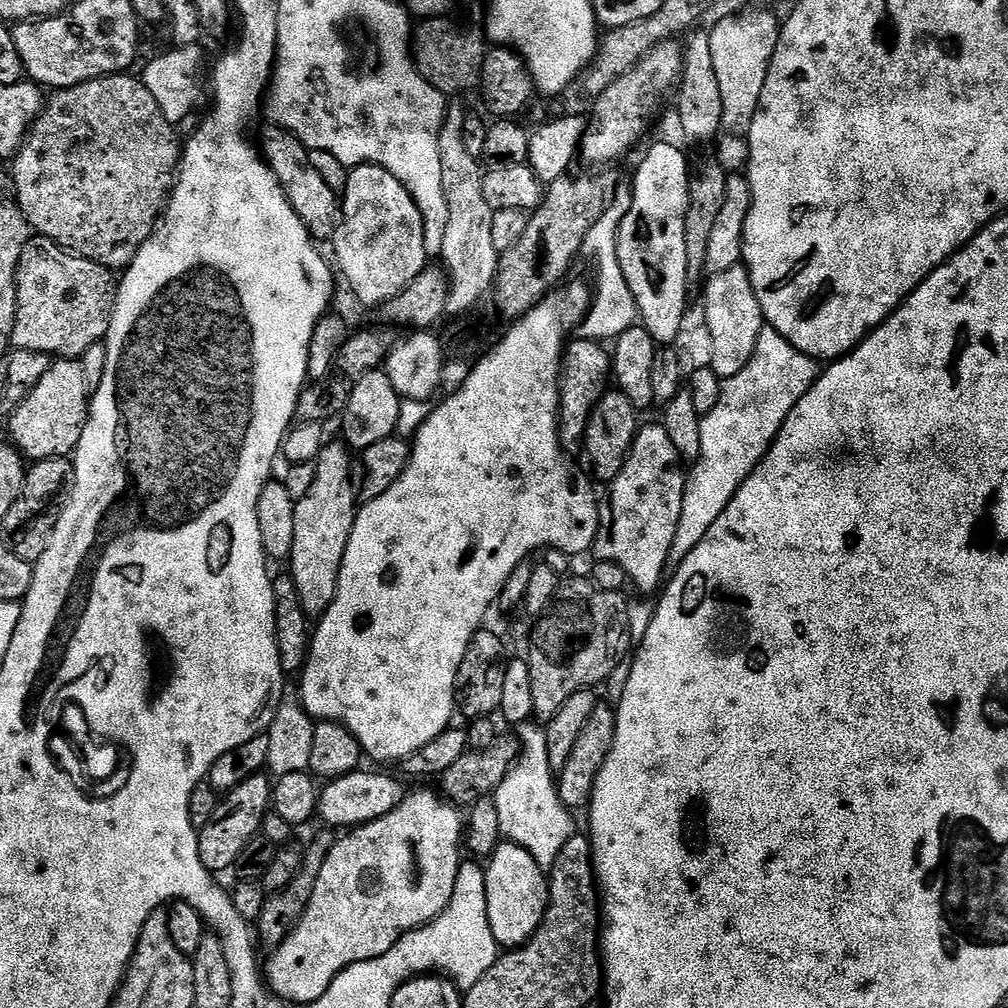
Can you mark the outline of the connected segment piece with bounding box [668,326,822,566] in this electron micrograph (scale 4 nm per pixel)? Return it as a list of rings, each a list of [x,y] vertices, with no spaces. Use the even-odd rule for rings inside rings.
[[[764,327],[762,334],[758,334],[758,346],[754,346],[754,354],[738,374],[727,377],[720,385],[718,394],[718,406],[710,410],[700,421],[702,430],[702,446],[700,447],[700,456],[691,465],[692,473],[689,471],[684,485],[684,501],[682,502],[682,518],[678,518],[678,534],[674,534],[674,546],[670,546],[669,565],[675,566],[706,538],[706,530],[718,522],[718,514],[730,506],[736,491],[746,482],[746,478],[760,464],[761,458],[768,453],[768,447],[776,441],[776,435],[782,430],[790,410],[798,406],[798,402],[810,390],[810,386],[816,383],[822,371],[821,365],[813,358],[802,354],[778,330]]]

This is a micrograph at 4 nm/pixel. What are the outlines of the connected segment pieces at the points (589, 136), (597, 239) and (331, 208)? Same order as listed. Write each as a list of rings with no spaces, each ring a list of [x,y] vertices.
[[[667,40],[650,50],[622,78],[618,78],[601,96],[595,97],[592,117],[587,117],[584,137],[580,143],[579,159],[593,160],[596,166],[612,166],[648,132],[648,123],[656,116],[660,103],[677,91],[684,74],[684,51],[676,40]]]
[[[599,224],[592,227],[581,248],[583,255],[588,256],[594,262],[597,276],[592,305],[579,325],[578,334],[581,339],[612,342],[639,321],[639,312],[637,303],[634,301],[634,294],[631,293],[629,283],[626,282],[625,275],[622,274],[621,263],[618,262],[618,226],[606,225]]]
[[[268,126],[264,137],[258,140],[258,147],[265,162],[272,167],[272,173],[280,179],[282,190],[313,241],[327,241],[338,223],[338,193],[327,185],[326,178],[318,174],[310,164],[309,149],[294,134],[275,126]]]

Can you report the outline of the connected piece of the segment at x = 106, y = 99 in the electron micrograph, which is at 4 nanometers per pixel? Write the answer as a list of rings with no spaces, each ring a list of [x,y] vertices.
[[[132,74],[106,76],[102,80],[82,82],[73,88],[61,88],[53,91],[47,97],[36,121],[28,129],[24,143],[20,145],[20,151],[11,161],[11,164],[13,163],[12,184],[16,187],[14,199],[20,205],[22,214],[28,219],[28,224],[37,237],[52,240],[61,248],[77,256],[85,256],[87,260],[92,260],[96,264],[113,270],[123,270],[132,263],[132,259],[136,257],[136,251],[144,245],[146,238],[156,229],[156,225],[165,211],[182,151],[181,141],[179,139],[176,141],[176,132],[177,129],[174,125],[166,122],[166,114],[162,114],[162,110],[158,110],[158,102],[154,102],[154,94],[150,94],[150,90],[146,90],[143,79],[136,77],[135,80]]]

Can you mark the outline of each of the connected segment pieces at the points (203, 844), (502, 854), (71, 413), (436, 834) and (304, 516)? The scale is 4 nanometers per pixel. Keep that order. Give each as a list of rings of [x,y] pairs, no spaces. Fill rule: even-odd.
[[[259,774],[246,778],[242,786],[238,786],[232,792],[227,793],[217,803],[214,814],[210,814],[210,822],[199,829],[198,850],[202,858],[202,866],[213,874],[220,874],[227,870],[235,869],[238,862],[238,854],[246,850],[246,842],[250,842],[255,836],[261,835],[264,820],[268,816],[272,805],[273,781],[267,780],[267,775]]]
[[[501,842],[492,856],[487,857],[484,868],[486,882],[486,910],[490,918],[490,930],[501,949],[511,950],[522,947],[538,930],[542,918],[548,909],[548,876],[545,869],[534,862],[534,858],[522,846]]]
[[[56,358],[51,361],[48,365],[48,369],[46,370],[46,374],[42,374],[42,378],[38,378],[38,382],[32,387],[30,390],[30,394],[26,394],[26,398],[22,401],[22,403],[17,406],[16,409],[13,410],[11,416],[7,417],[6,424],[8,424],[8,432],[10,435],[11,443],[16,445],[16,449],[19,452],[23,452],[25,457],[29,461],[35,462],[38,460],[49,460],[50,458],[54,458],[55,456],[62,456],[65,458],[71,457],[73,453],[76,451],[76,447],[78,446],[78,442],[82,438],[82,430],[86,426],[86,422],[88,421],[88,409],[90,407],[90,392],[86,388],[86,383],[84,378],[82,378],[82,370],[83,366],[81,361],[76,358]]]
[[[409,791],[399,808],[395,808],[393,812],[378,818],[374,822],[361,824],[351,829],[347,834],[341,835],[344,836],[341,840],[339,837],[333,843],[332,848],[328,851],[326,862],[318,874],[316,885],[314,886],[314,894],[310,894],[310,902],[306,906],[302,918],[296,924],[293,932],[269,955],[272,957],[269,958],[268,964],[266,960],[266,983],[275,995],[277,992],[282,999],[289,1000],[292,1004],[307,1006],[310,1002],[322,998],[322,994],[326,994],[330,982],[334,982],[334,978],[343,968],[349,968],[358,962],[366,962],[370,958],[378,958],[382,954],[386,954],[386,950],[390,950],[390,946],[394,946],[394,942],[398,942],[398,938],[402,938],[410,930],[428,924],[435,916],[442,914],[442,910],[446,910],[446,906],[454,894],[454,886],[456,885],[456,879],[460,873],[460,865],[462,863],[462,857],[460,857],[462,816],[461,813],[460,816],[456,813],[459,811],[443,795],[437,794],[435,791],[433,792]]]
[[[343,442],[325,443],[320,457],[314,461],[316,473],[314,482],[310,485],[310,490],[301,500],[296,501],[294,510],[294,546],[290,557],[290,575],[294,586],[298,590],[298,598],[302,602],[302,610],[310,618],[323,616],[324,611],[334,602],[336,591],[338,590],[338,578],[340,577],[340,567],[342,558],[346,554],[346,546],[350,542],[350,534],[354,530],[356,513],[358,511],[358,492],[354,487],[354,476],[352,480],[352,456],[347,444]]]

